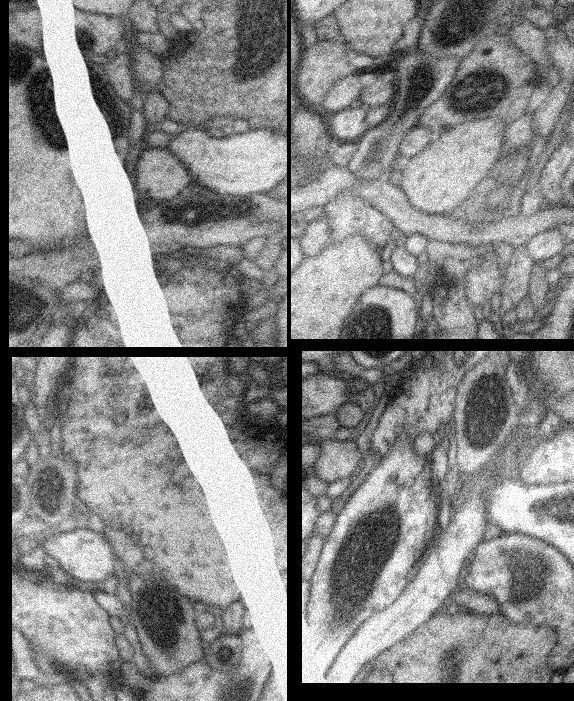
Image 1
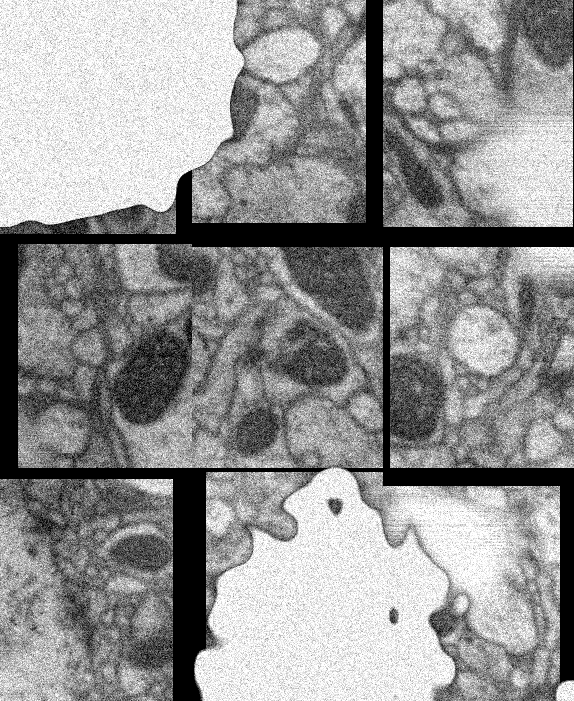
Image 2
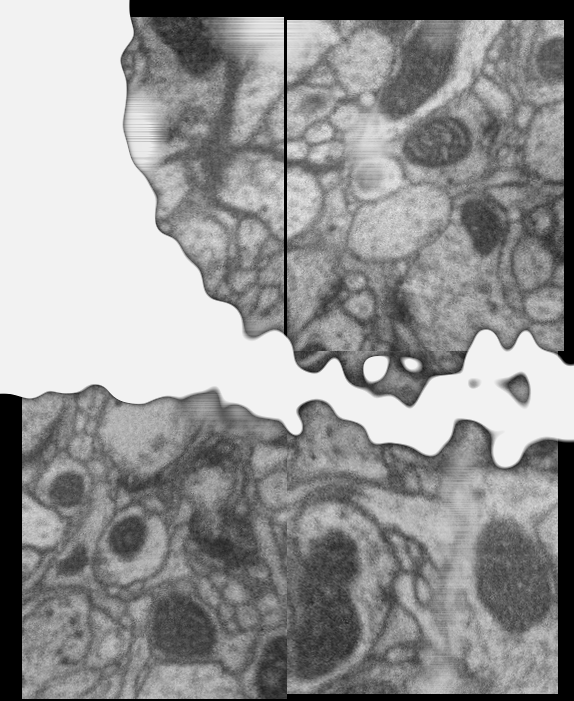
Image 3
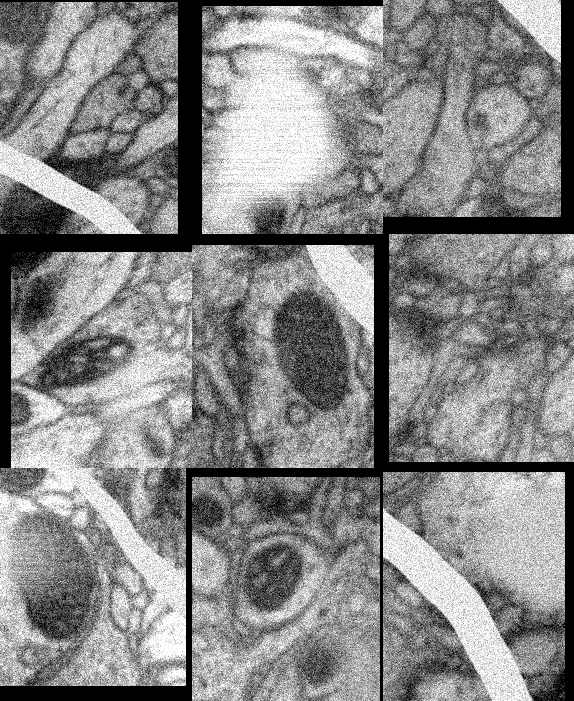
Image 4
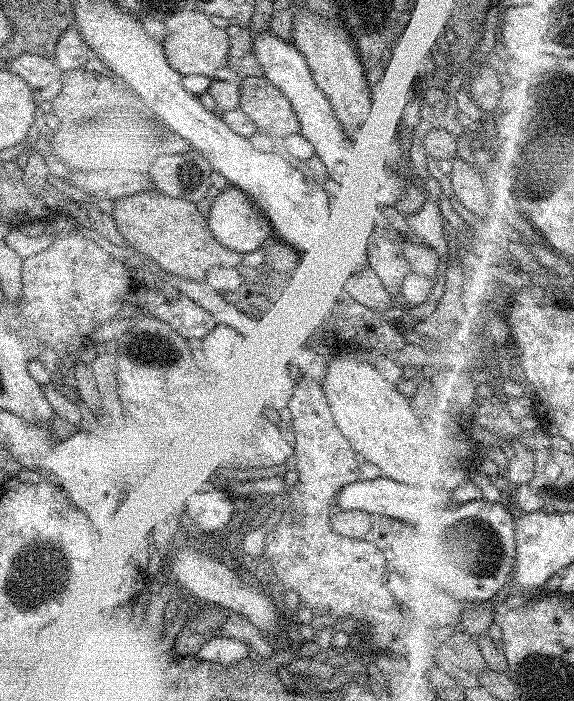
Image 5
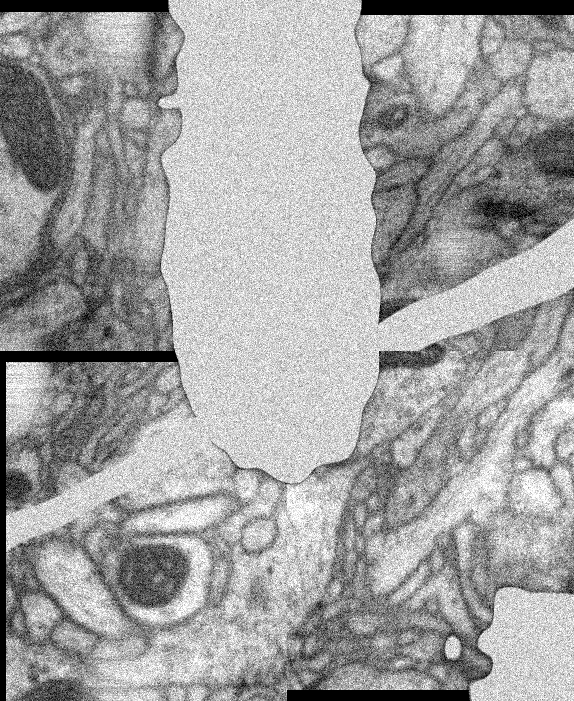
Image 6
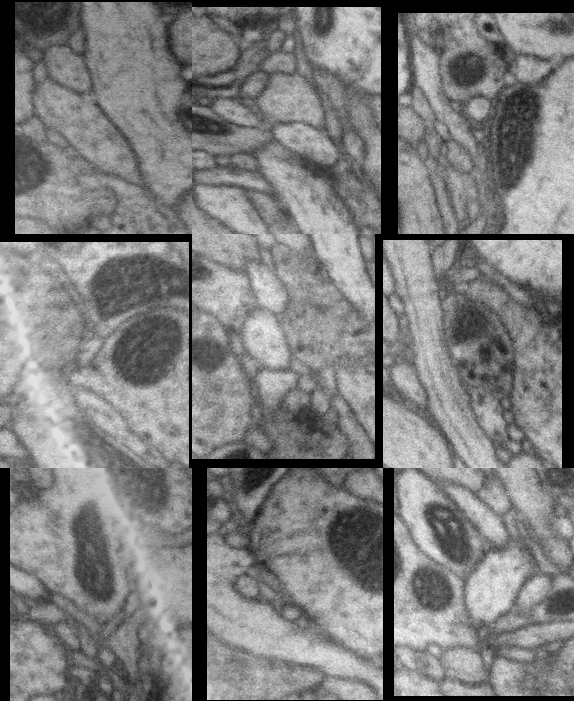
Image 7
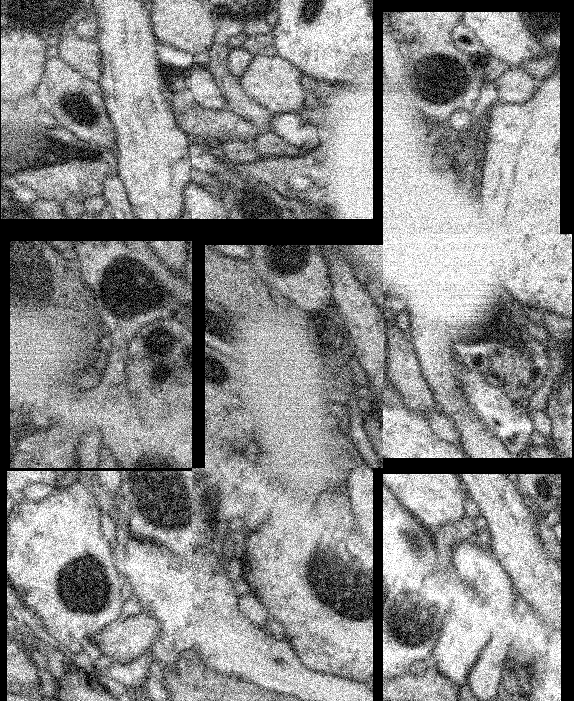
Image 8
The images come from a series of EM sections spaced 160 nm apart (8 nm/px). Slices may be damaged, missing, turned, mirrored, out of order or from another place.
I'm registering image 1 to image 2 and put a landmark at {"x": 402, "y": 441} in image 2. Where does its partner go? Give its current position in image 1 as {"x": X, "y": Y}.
{"x": 177, "y": 676}

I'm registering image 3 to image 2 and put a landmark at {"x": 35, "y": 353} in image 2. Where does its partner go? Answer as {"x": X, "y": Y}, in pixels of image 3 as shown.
{"x": 163, "y": 116}

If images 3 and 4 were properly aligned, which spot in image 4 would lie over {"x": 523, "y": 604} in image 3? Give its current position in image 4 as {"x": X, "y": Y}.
{"x": 323, "y": 380}

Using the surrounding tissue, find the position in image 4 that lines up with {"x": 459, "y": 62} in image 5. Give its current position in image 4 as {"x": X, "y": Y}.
{"x": 138, "y": 477}

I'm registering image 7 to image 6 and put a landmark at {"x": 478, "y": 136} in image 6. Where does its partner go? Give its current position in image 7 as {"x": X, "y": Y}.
{"x": 87, "y": 143}

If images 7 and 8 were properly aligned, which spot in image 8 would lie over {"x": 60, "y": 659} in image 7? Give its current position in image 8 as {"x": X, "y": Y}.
{"x": 40, "y": 665}

